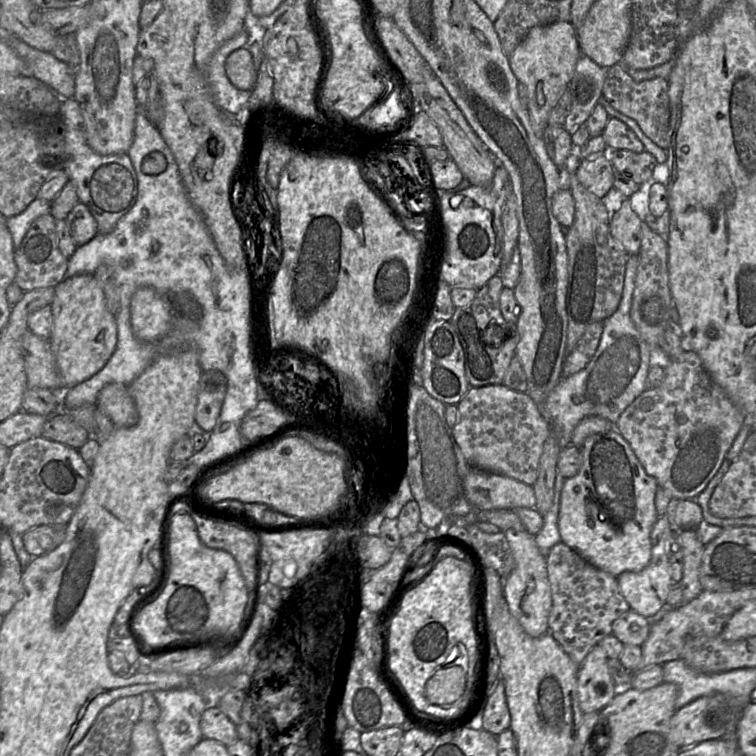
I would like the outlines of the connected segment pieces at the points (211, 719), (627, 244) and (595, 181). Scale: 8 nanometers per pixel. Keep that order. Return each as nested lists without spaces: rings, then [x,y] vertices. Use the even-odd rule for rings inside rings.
[[[218,706],[206,708],[200,719],[200,729],[203,738],[214,739],[225,746],[239,740],[235,724]]]
[[[626,198],[618,211],[610,220],[610,233],[628,254],[640,252],[642,239],[642,220],[633,211],[628,198]]]
[[[608,153],[580,161],[576,177],[589,192],[602,199],[613,187],[614,172]]]

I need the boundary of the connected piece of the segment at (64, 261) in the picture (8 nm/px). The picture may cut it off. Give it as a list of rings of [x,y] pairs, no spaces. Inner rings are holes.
[[[50,213],[33,221],[19,248],[15,249],[14,261],[17,267],[15,283],[24,292],[38,288],[55,288],[65,279],[69,259],[59,249],[55,219]]]

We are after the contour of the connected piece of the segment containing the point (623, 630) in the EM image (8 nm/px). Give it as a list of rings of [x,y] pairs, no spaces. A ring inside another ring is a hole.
[[[629,609],[612,623],[612,634],[624,645],[642,646],[649,636],[651,620]]]

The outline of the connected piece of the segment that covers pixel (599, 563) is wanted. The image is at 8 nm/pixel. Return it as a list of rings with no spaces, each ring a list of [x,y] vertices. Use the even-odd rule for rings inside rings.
[[[615,428],[606,432],[588,436],[579,448],[582,457],[582,465],[577,475],[565,480],[560,500],[560,511],[558,517],[558,530],[561,536],[561,541],[576,551],[591,565],[603,570],[615,577],[618,577],[622,572],[633,571],[638,572],[643,570],[651,559],[651,530],[658,519],[655,507],[655,494],[658,487],[657,480],[650,476],[639,459],[636,457],[629,443],[624,439],[621,433]]]

